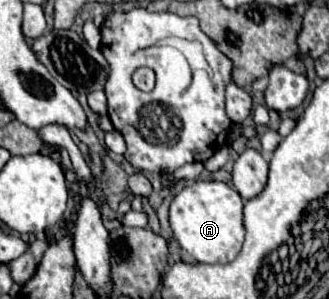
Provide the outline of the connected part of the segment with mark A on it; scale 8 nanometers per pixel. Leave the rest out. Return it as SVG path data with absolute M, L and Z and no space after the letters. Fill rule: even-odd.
M197 181L193 185L187 185L181 193L175 195L169 207L169 223L181 249L195 263L225 265L231 263L243 247L243 199L233 187L225 183Z

